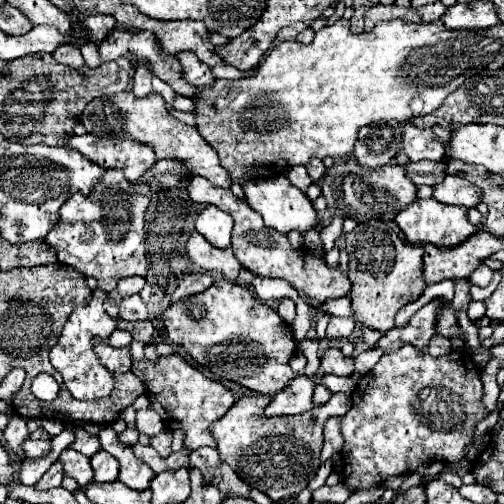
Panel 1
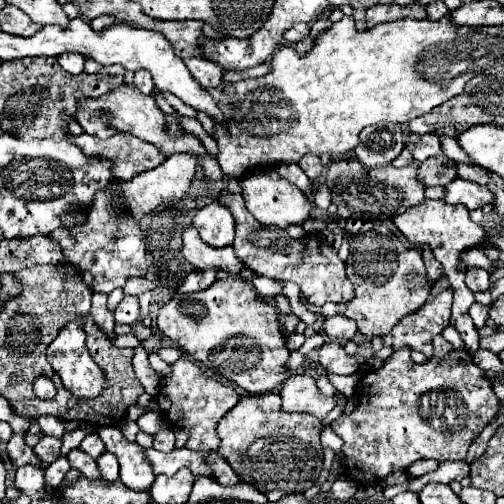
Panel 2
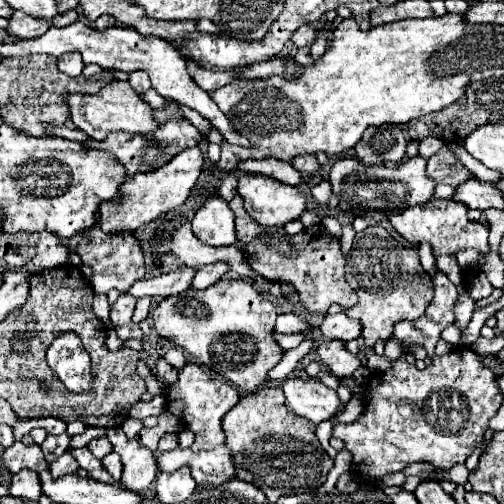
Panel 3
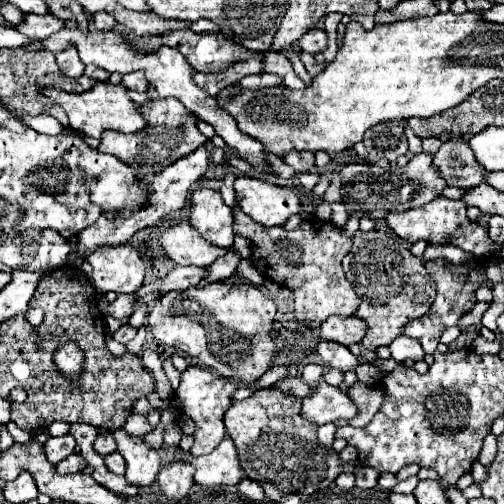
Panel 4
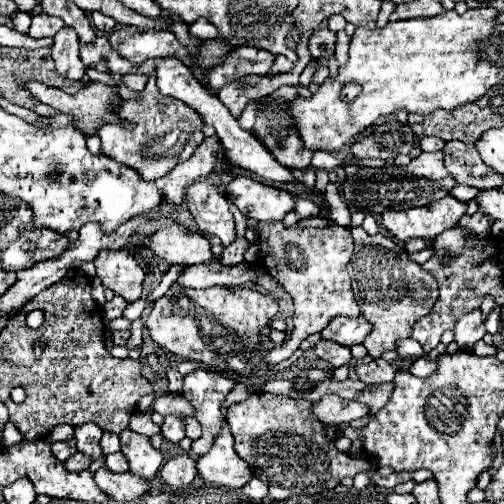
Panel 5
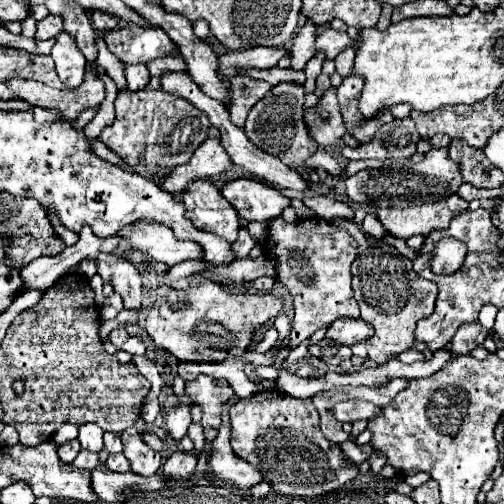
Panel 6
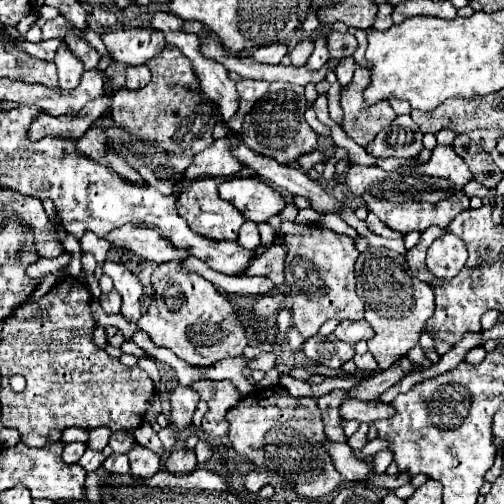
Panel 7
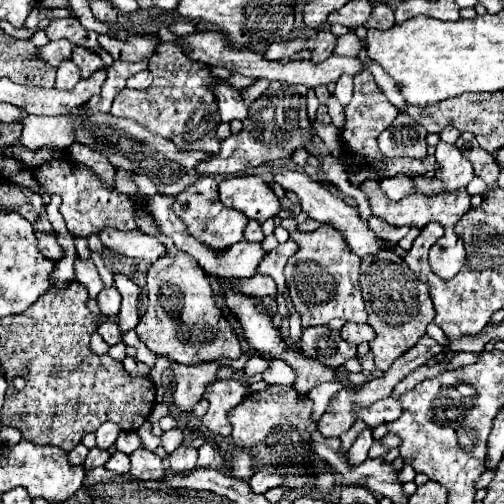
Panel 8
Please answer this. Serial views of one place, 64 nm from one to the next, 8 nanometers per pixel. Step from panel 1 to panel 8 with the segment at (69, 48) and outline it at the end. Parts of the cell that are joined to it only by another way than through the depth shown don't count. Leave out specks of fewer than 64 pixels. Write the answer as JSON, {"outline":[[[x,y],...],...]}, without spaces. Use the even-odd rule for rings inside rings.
{"outline":[[[62,60],[56,74],[56,88],[74,88],[80,80],[80,68],[72,60]]]}

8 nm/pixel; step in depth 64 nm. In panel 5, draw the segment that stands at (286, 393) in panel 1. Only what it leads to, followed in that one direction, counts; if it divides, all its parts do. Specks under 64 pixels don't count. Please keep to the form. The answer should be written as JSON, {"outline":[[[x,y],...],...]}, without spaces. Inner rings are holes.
{"outline":[[[324,394],[318,402],[312,404],[312,414],[322,424],[342,424],[356,418],[362,418],[368,412],[368,406],[352,400],[344,400],[336,394]]]}

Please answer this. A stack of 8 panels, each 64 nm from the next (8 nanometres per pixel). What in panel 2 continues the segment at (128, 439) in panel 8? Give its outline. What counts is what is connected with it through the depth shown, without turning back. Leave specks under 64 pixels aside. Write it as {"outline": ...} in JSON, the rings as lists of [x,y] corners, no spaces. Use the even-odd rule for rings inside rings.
{"outline":[[[88,434],[88,436],[80,442],[80,450],[84,450],[88,456],[96,458],[96,456],[100,456],[106,448],[104,448],[104,444],[102,444],[102,440],[100,440],[98,434]]]}

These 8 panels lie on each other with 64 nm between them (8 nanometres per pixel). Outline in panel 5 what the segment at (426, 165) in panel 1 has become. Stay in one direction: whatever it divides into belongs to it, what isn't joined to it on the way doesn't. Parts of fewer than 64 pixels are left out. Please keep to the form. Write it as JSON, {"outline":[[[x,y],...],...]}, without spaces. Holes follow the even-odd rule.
{"outline":[[[460,140],[446,142],[444,146],[444,166],[456,184],[466,184],[474,188],[496,188],[502,176],[488,168],[474,146]]]}

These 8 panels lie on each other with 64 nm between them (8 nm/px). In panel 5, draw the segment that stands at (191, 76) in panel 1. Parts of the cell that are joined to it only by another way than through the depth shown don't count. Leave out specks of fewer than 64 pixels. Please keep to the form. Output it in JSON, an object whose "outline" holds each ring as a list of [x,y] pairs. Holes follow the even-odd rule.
{"outline":[[[242,46],[240,50],[232,50],[228,54],[228,60],[224,60],[224,64],[220,64],[220,68],[214,68],[212,72],[208,72],[202,86],[208,88],[208,92],[218,94],[224,84],[234,82],[242,76],[268,74],[272,60],[274,60],[274,54],[270,54],[270,52]]]}

